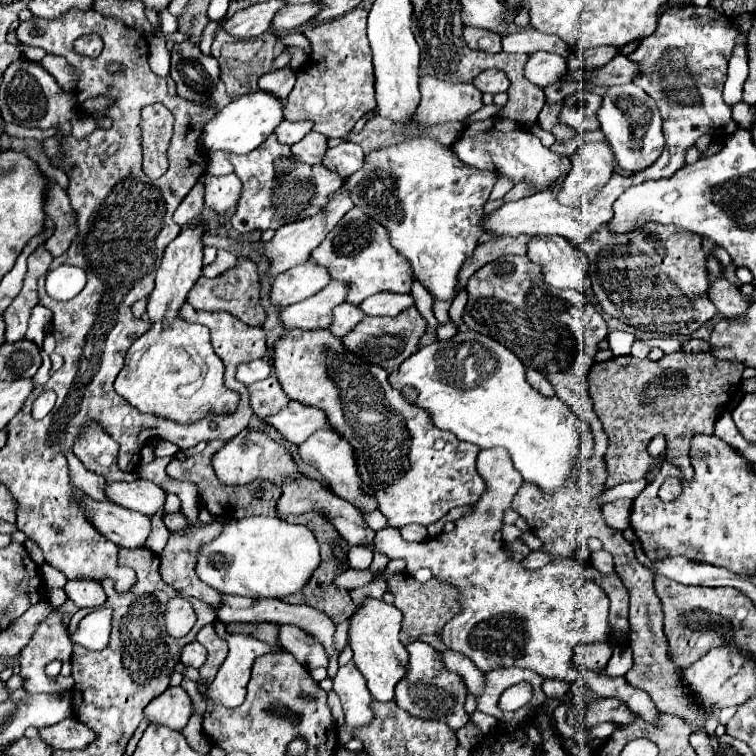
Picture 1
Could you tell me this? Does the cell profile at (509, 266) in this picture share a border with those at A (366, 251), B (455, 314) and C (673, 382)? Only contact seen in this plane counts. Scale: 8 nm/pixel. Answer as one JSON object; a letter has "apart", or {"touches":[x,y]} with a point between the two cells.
{"A":"apart","B":{"touches":[465,304]},"C":{"touches":[588,391]}}

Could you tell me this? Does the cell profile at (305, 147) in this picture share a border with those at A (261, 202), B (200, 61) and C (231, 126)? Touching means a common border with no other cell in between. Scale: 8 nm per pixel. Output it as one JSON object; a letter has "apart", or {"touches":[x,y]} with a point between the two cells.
{"A":{"touches":[301,160]},"B":"apart","C":"apart"}

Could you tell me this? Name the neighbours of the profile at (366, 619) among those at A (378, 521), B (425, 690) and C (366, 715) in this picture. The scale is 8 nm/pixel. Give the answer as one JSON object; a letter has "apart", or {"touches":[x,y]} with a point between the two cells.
{"A":"apart","B":{"touches":[404,673]},"C":{"touches":[364,679]}}

